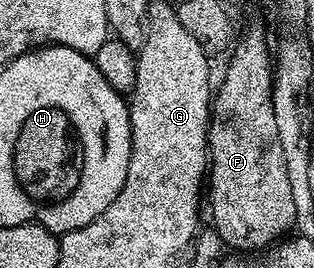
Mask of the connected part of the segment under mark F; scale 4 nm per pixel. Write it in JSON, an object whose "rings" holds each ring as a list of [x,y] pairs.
{"rings":[[[258,20],[250,23],[246,30],[239,35],[239,38],[233,45],[231,56],[228,66],[224,72],[224,76],[220,82],[220,86],[215,89],[212,101],[211,101],[211,115],[210,115],[210,128],[207,134],[207,149],[208,149],[208,202],[210,198],[210,208],[212,210],[212,226],[220,236],[223,245],[225,247],[230,246],[229,249],[238,252],[256,252],[260,249],[265,249],[269,245],[273,245],[276,241],[279,241],[284,235],[287,235],[294,227],[296,218],[296,209],[293,201],[293,195],[290,187],[290,181],[288,179],[288,173],[286,171],[286,162],[284,162],[284,154],[280,145],[280,139],[278,137],[276,116],[272,111],[271,90],[274,87],[274,58],[272,50],[268,48],[268,36],[266,34],[265,26]]]}

